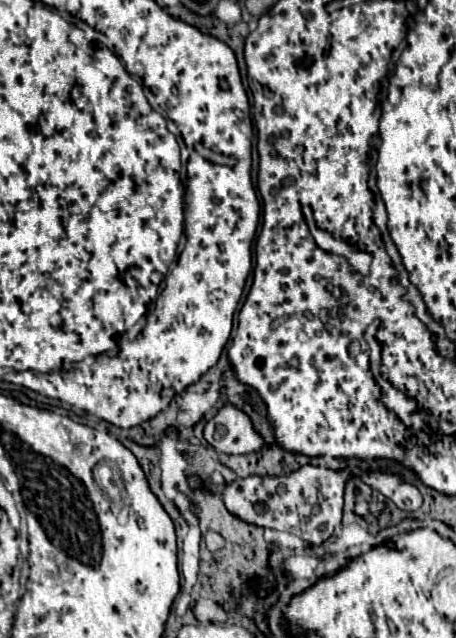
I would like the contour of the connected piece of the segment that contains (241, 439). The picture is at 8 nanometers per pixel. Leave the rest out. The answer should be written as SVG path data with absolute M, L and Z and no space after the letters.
M225 405L217 415L205 425L203 437L219 453L241 455L261 449L263 439L253 431L251 419L239 411L235 405Z

